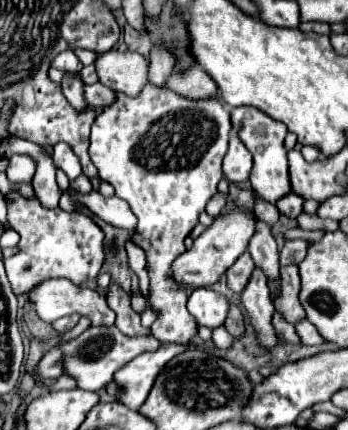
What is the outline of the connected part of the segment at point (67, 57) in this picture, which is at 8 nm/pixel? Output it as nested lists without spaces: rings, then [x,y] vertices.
[[[69,50],[61,52],[61,54],[53,60],[53,66],[59,68],[59,70],[69,70],[69,72],[81,72],[81,68],[83,68],[83,64],[81,64],[79,58],[75,56],[75,52],[69,52]]]

